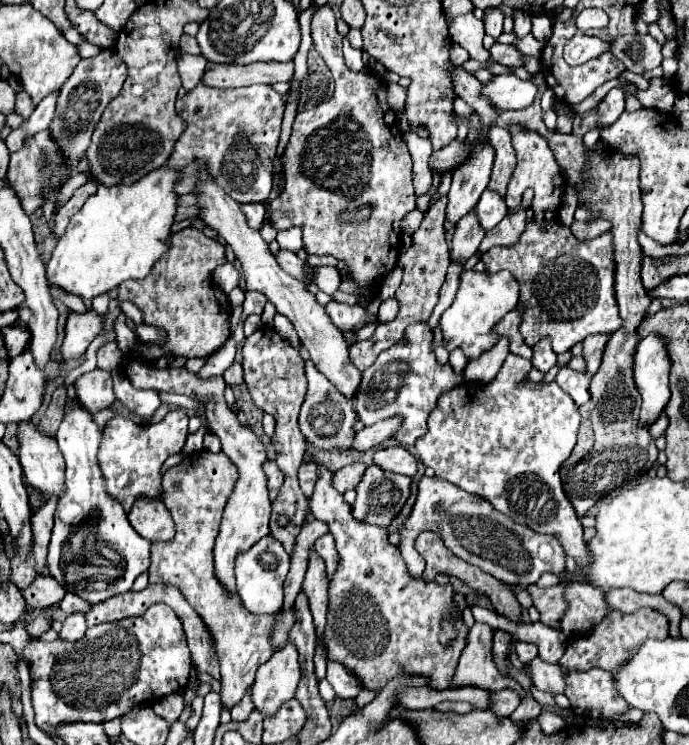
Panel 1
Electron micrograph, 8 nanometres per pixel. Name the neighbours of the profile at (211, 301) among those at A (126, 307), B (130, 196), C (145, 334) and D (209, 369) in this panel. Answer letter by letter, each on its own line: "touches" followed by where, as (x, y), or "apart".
A: touches (135, 305)
B: touches (151, 266)
C: touches (159, 328)
D: touches (219, 348)

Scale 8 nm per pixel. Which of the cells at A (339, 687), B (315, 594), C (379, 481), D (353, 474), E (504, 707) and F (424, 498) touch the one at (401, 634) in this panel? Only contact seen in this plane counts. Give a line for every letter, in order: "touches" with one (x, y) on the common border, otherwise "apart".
A: touches (347, 670)
B: touches (327, 609)
C: touches (365, 521)
D: touches (333, 485)
E: touches (488, 700)
F: touches (406, 565)

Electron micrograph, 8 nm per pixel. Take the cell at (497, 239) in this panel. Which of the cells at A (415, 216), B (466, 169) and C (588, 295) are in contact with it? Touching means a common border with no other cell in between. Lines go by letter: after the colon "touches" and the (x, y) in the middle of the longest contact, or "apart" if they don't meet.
A: apart
B: apart
C: touches (507, 245)

